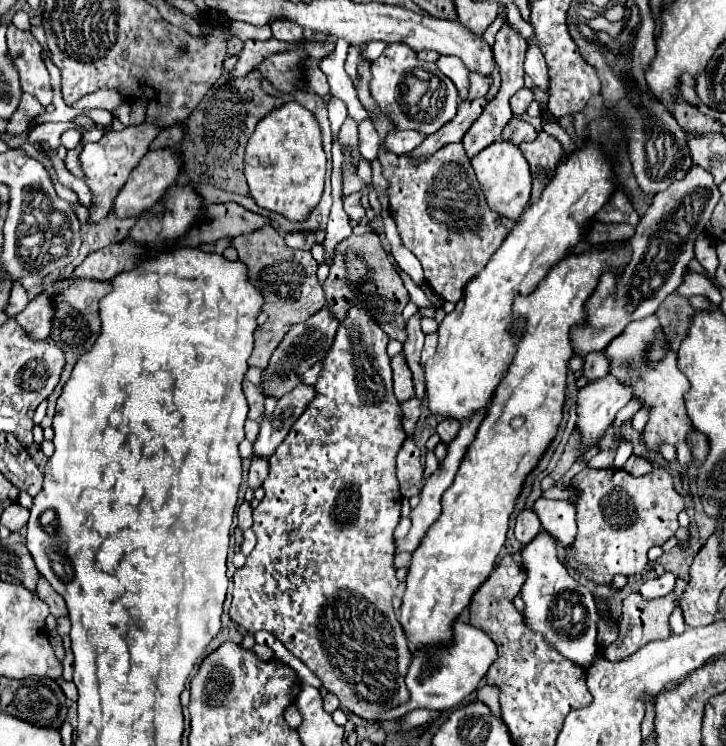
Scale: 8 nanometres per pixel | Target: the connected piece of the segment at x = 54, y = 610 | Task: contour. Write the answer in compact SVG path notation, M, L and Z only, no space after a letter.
M43 577L39 579L37 595L39 595L47 605L49 605L49 613L51 613L55 619L59 619L59 617L67 615L67 607L65 607L63 597L61 597L61 595L57 595L57 593L49 587L49 583L47 583Z

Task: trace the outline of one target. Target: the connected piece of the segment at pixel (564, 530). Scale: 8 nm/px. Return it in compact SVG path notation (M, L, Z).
M537 499L533 511L539 515L543 529L551 535L557 535L561 547L571 547L575 543L577 525L575 525L575 507L569 501Z

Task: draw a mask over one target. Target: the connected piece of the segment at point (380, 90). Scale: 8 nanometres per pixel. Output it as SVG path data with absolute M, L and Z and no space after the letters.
M403 43L387 45L381 57L371 63L369 91L379 111L383 111L383 115L389 117L395 129L415 129L423 135L431 135L439 131L445 123L449 123L455 117L459 105L453 81L441 75L435 63L419 61L417 53Z

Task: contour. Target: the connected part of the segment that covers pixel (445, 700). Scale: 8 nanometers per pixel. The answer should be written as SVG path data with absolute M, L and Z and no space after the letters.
M457 621L455 641L451 647L439 647L439 649L427 649L427 651L413 653L411 667L405 677L405 683L410 692L409 701L395 709L379 713L377 721L399 719L405 713L418 708L449 711L461 705L479 687L479 681L485 677L487 669L491 667L495 659L497 659L497 647L491 641L491 637L469 623Z

